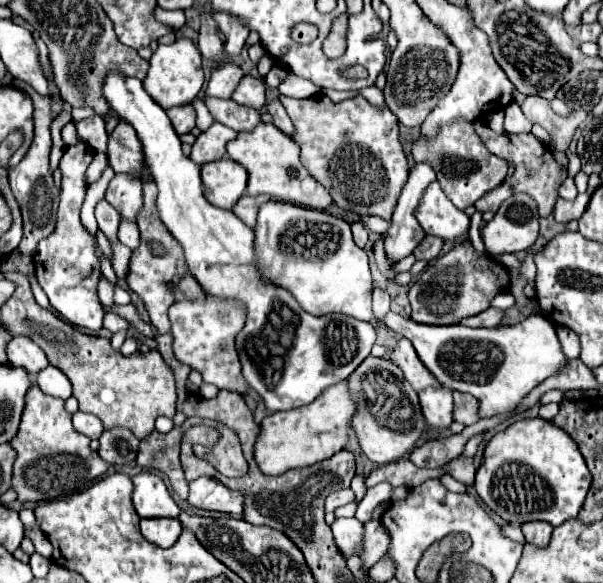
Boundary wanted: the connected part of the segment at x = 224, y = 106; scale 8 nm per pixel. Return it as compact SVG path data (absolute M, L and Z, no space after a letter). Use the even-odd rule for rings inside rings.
M207 97L205 105L209 109L209 113L213 115L213 119L217 119L219 123L235 129L235 131L251 131L255 125L261 123L259 113L251 107L239 105L233 99L215 99L215 97Z

